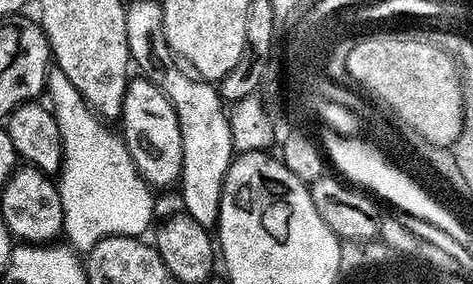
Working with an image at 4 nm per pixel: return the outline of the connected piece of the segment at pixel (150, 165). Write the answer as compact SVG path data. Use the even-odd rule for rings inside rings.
M149 77L131 78L120 126L132 161L151 188L170 187L173 183L175 186L181 180L184 169L184 141L180 133L180 121L168 97Z

